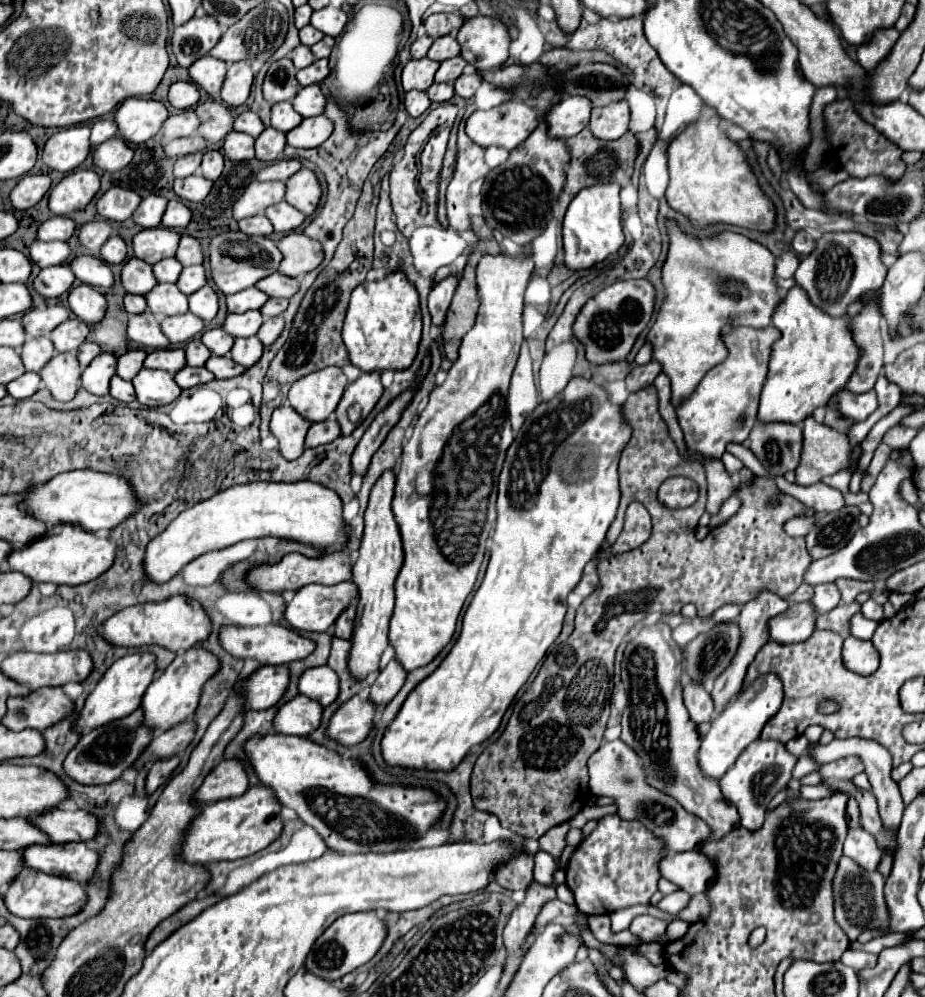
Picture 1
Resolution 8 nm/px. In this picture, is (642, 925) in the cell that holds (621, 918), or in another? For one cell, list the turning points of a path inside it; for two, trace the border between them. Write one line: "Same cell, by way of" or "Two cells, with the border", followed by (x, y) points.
Two cells, with the border (628, 929), (630, 924), (632, 923), (632, 920), (635, 917), (640, 916), (642, 914), (649, 914), (653, 917), (668, 922)

